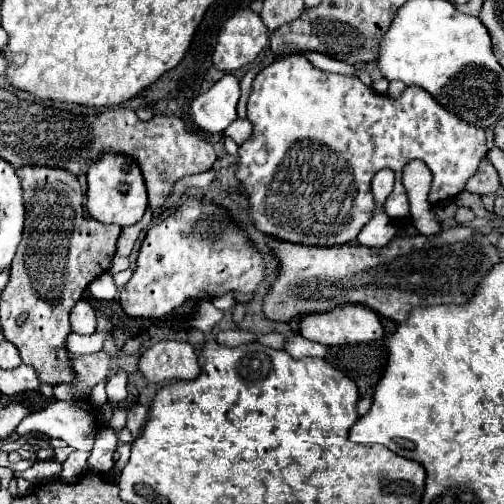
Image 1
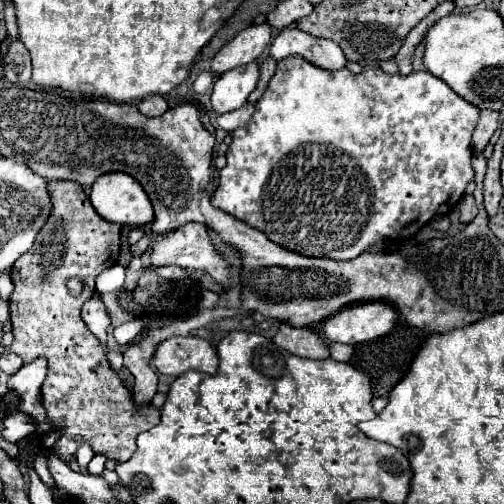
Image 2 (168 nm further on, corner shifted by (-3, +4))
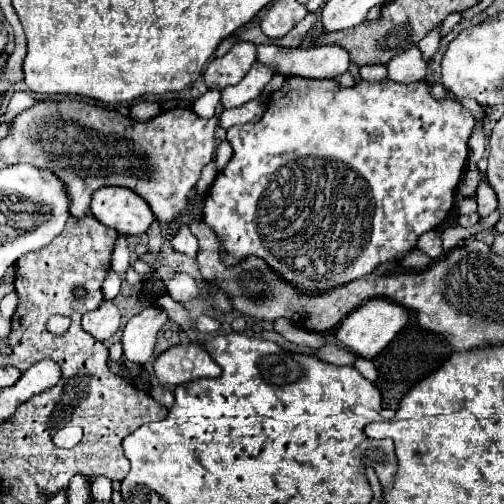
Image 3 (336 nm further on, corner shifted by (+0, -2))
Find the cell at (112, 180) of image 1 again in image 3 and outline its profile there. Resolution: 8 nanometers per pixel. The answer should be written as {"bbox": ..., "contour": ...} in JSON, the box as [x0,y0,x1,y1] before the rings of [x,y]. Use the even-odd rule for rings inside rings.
{"bbox":[91,186,155,236],"contour":[[[117,186],[99,188],[93,194],[91,212],[101,224],[115,228],[125,236],[139,236],[147,232],[155,220],[149,204],[141,196],[129,188]]]}

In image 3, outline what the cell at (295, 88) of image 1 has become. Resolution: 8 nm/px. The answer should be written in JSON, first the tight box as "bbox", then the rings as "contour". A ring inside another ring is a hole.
{"bbox":[203,76,475,294],"contour":[[[297,76],[287,78],[283,88],[269,96],[267,112],[259,122],[241,124],[227,130],[227,140],[233,146],[233,158],[229,160],[225,170],[217,174],[203,206],[203,222],[219,238],[221,262],[225,262],[227,266],[235,266],[247,260],[249,256],[257,256],[265,260],[267,266],[281,276],[281,280],[295,284],[299,292],[319,294],[319,292],[329,292],[331,288],[339,288],[341,284],[349,284],[373,272],[379,264],[405,258],[417,246],[421,234],[425,234],[427,230],[435,230],[447,218],[453,206],[455,188],[461,180],[463,166],[467,162],[467,154],[469,154],[467,140],[471,136],[473,124],[475,124],[473,114],[467,108],[463,108],[457,100],[435,100],[429,94],[427,82],[415,82],[405,86],[393,80],[381,84],[371,84],[361,80],[351,88],[343,88],[335,80],[307,80]]]}

